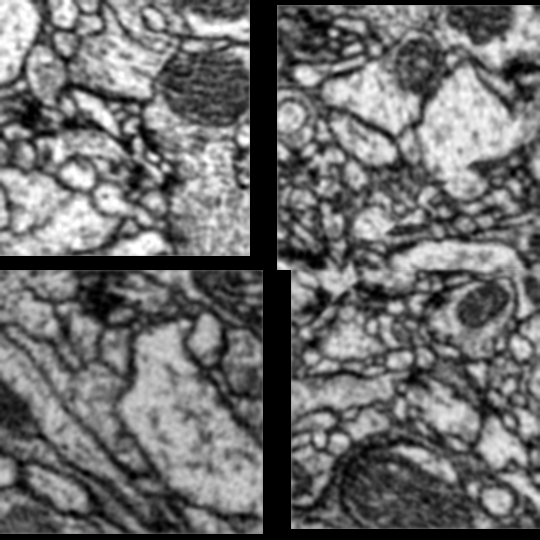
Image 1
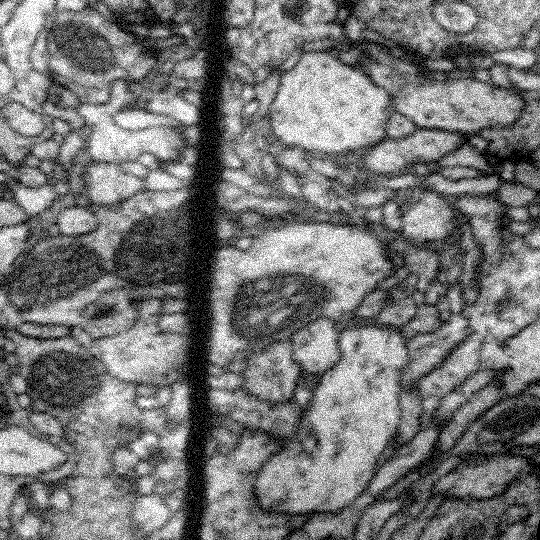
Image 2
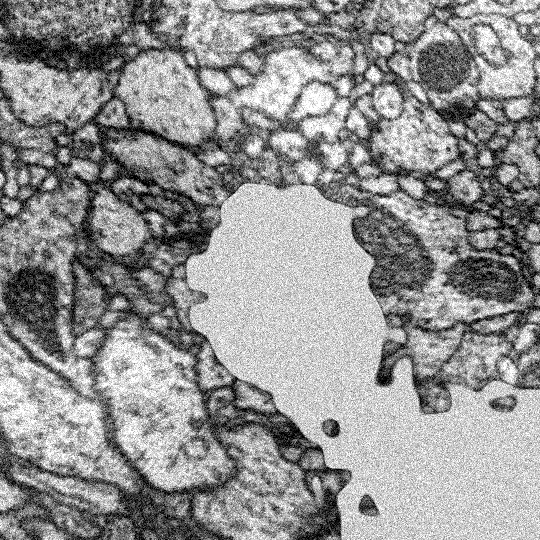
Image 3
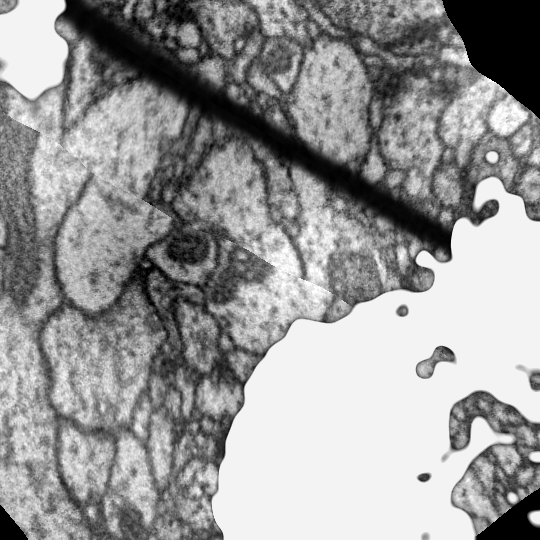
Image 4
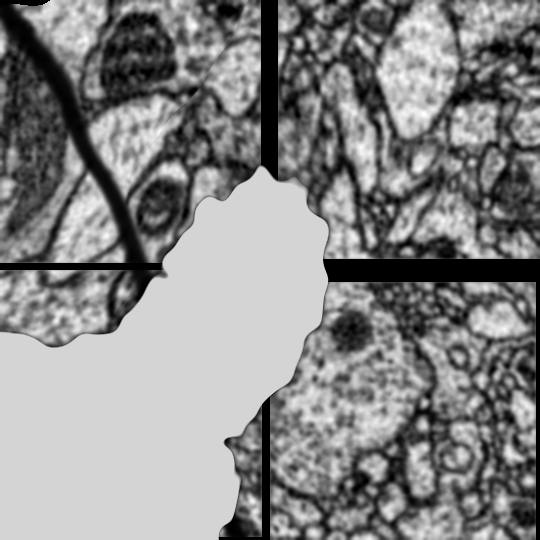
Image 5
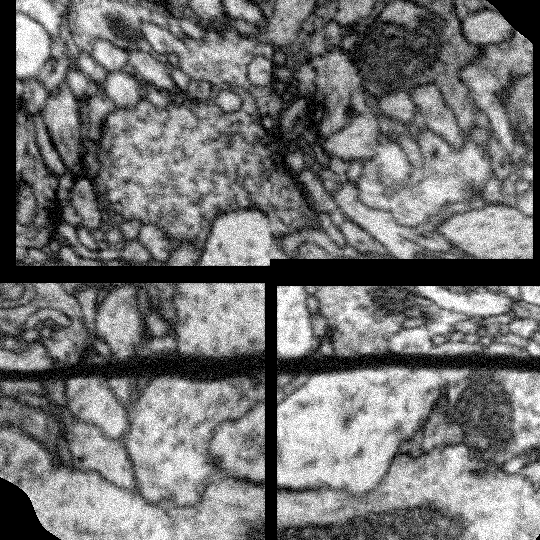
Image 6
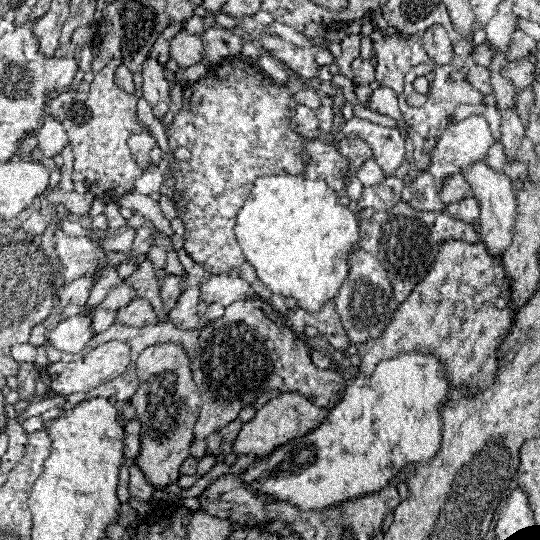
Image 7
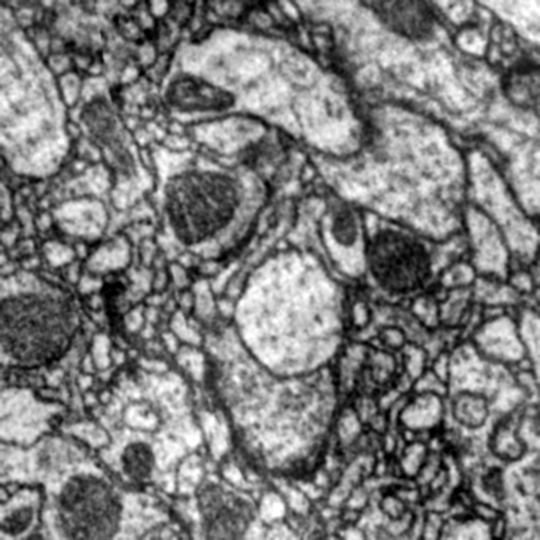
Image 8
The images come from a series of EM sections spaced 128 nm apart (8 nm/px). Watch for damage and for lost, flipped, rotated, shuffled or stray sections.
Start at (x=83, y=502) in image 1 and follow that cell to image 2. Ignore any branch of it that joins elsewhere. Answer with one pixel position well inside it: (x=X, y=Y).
(x=487, y=480)

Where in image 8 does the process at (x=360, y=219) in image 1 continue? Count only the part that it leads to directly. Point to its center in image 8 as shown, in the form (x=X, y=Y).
(x=230, y=137)

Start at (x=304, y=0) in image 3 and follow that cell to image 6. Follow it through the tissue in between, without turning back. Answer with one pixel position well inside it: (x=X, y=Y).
(x=492, y=68)

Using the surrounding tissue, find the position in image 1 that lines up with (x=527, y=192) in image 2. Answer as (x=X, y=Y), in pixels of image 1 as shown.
(x=292, y=193)

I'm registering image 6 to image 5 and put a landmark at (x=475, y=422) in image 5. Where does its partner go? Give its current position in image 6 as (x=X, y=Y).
(x=194, y=41)

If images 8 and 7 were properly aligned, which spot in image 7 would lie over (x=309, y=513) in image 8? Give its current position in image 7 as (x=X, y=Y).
(x=221, y=34)

